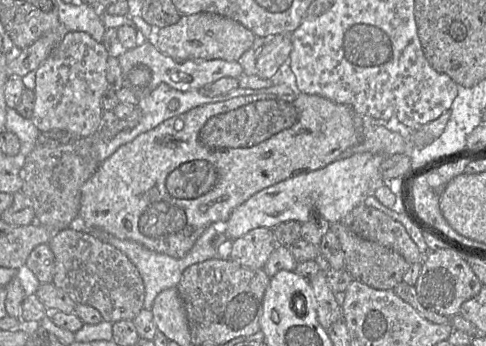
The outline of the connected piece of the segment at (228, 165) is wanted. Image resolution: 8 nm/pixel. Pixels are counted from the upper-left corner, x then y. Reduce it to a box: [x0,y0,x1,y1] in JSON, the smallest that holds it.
[79,93,362,258]

